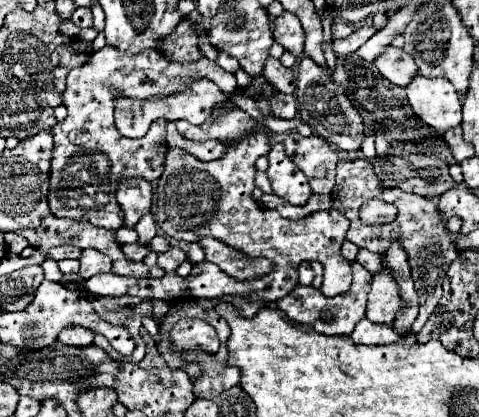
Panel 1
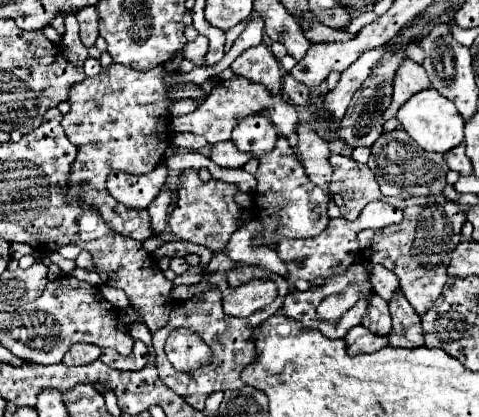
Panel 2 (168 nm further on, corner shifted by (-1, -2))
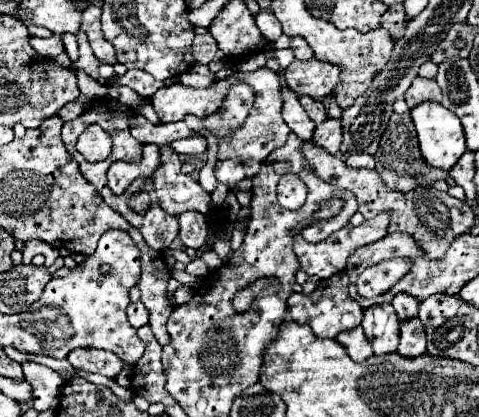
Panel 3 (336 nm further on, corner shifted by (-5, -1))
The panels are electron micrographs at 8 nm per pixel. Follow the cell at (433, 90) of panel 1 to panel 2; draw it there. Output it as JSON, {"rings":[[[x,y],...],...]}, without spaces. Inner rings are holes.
{"rings":[[[429,88],[423,90],[421,94],[415,94],[413,98],[409,98],[397,112],[397,118],[401,122],[401,126],[405,128],[405,132],[427,152],[439,152],[445,154],[447,150],[459,146],[463,142],[463,118],[457,112],[457,108],[453,106],[453,102],[449,102],[447,98],[439,96],[437,90]]]}

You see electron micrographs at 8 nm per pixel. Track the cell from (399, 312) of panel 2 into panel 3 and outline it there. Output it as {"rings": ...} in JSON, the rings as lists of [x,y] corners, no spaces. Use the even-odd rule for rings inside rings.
{"rings":[[[419,317],[401,321],[401,337],[397,353],[403,357],[417,357],[425,353],[425,327],[421,325]]]}

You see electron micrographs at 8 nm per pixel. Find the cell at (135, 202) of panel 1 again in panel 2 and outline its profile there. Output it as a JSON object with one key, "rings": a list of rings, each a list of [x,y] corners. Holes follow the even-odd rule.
{"rings":[[[163,158],[157,164],[157,168],[153,168],[153,172],[143,176],[133,176],[133,174],[113,170],[113,174],[107,176],[107,188],[111,196],[123,206],[143,210],[155,200],[161,186],[165,184],[165,178],[167,178],[167,166]]]}

